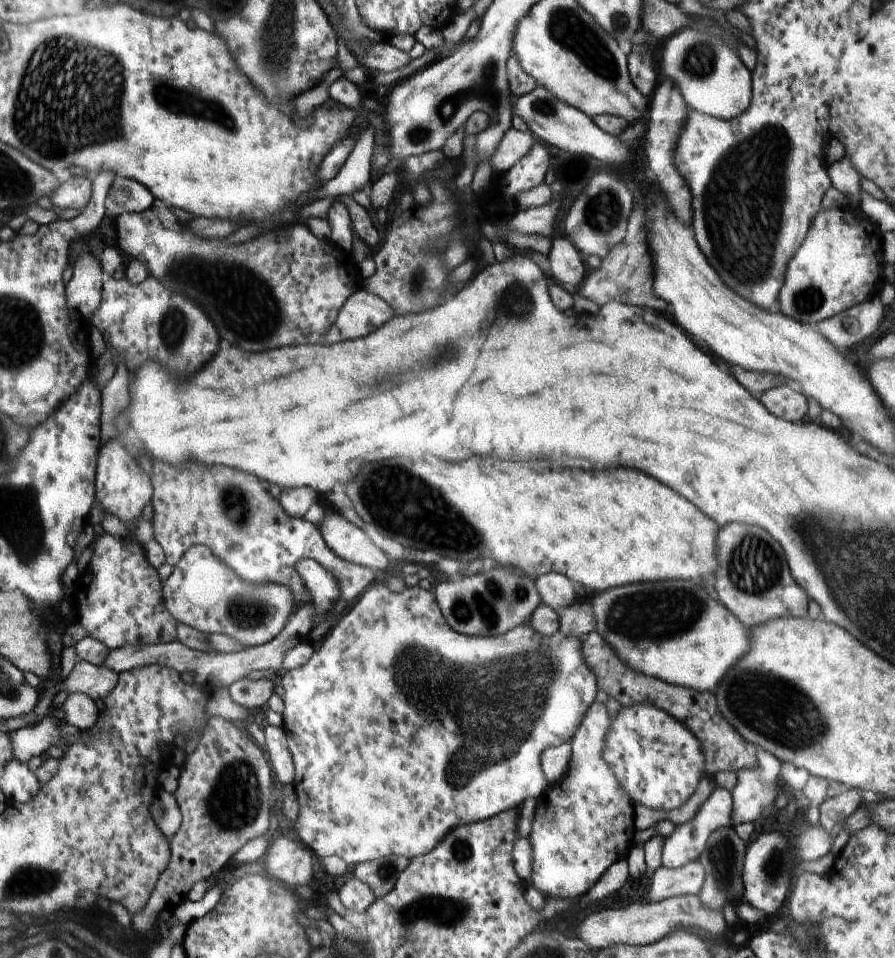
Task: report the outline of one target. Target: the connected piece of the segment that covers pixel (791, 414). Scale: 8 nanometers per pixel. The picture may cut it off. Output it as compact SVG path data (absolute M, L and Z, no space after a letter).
M790 384L767 390L760 396L760 400L766 404L766 408L770 408L770 412L774 412L774 416L790 422L802 420L806 408L809 408L808 398Z

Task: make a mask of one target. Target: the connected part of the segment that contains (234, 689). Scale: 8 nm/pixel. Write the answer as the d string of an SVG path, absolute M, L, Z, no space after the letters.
M243 678L233 682L229 686L229 692L232 700L240 704L248 712L254 710L265 710L267 700L274 692L272 682L266 679L255 680Z

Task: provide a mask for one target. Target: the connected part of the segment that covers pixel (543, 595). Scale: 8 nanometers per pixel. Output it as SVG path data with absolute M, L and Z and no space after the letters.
M552 572L552 574L540 575L534 584L541 602L553 608L559 617L575 600L574 588L570 586L570 580L562 574Z

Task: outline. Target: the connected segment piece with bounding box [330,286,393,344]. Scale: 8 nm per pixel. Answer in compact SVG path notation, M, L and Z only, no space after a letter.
M364 288L358 289L345 306L337 320L330 328L330 344L346 340L354 340L372 334L376 328L386 324L392 318L393 308L382 297Z

